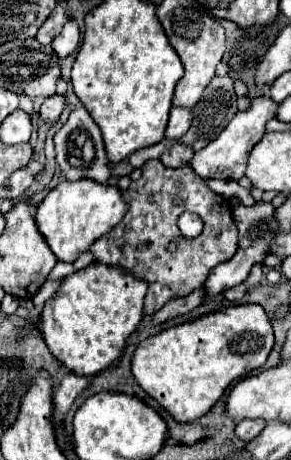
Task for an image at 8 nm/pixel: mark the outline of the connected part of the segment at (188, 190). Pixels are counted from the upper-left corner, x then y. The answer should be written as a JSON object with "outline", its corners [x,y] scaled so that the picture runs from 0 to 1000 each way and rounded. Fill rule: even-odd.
{"outline":[[[505,348],[491,361],[491,383],[443,400],[436,426],[450,439],[443,439],[443,457],[423,470],[423,478],[395,496],[381,496],[375,509],[354,509],[347,517],[333,517],[306,535],[306,548],[320,548],[326,565],[347,574],[423,578],[443,591],[457,591],[471,604],[505,604],[512,630],[505,630],[498,665],[491,665],[505,687],[553,674],[581,652],[615,648],[615,643],[643,643],[643,639],[670,635],[677,626],[691,626],[698,613],[711,609],[711,596],[725,583],[739,583],[746,574],[780,570],[780,565],[794,565],[794,557],[808,557],[821,500],[814,500],[814,487],[801,478],[794,443],[766,426],[725,417],[704,404],[704,391],[684,387],[656,370],[656,361],[567,365],[553,357],[553,348]],[[643,457],[677,465],[698,478],[698,504],[677,517],[636,517],[622,509],[622,500],[608,496],[615,470]]]}

